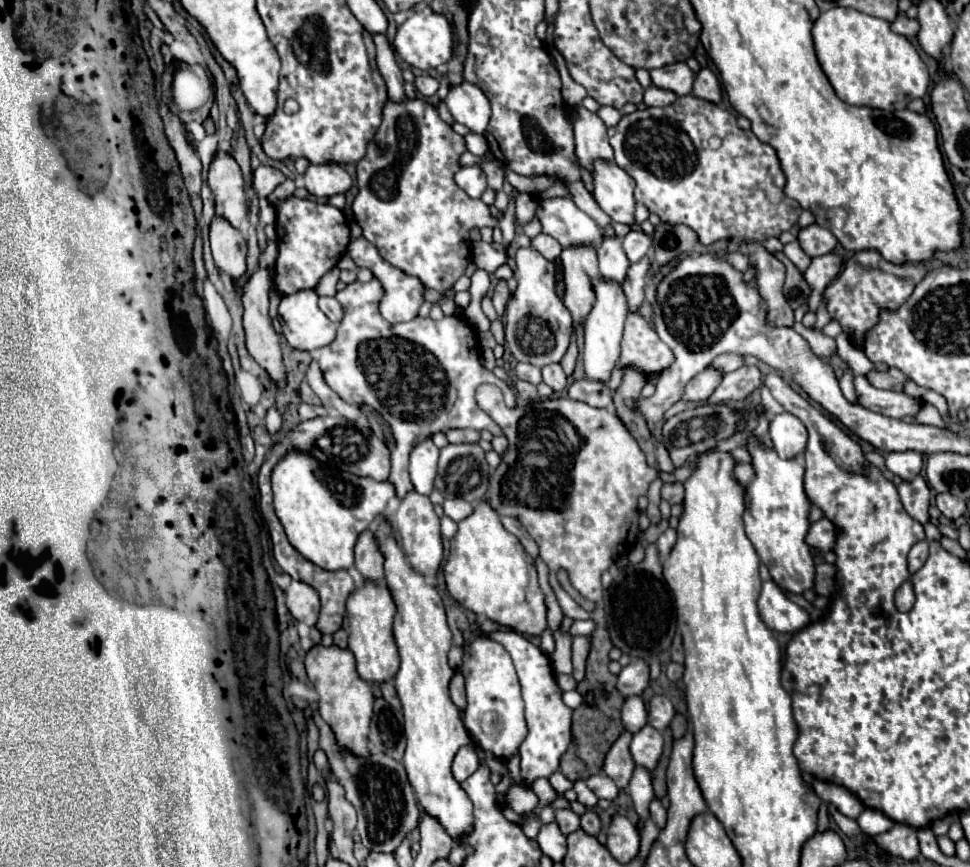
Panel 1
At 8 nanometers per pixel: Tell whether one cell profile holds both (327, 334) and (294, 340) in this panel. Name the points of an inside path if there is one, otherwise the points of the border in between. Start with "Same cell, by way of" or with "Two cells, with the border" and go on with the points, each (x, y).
Same cell, by way of (309, 333)

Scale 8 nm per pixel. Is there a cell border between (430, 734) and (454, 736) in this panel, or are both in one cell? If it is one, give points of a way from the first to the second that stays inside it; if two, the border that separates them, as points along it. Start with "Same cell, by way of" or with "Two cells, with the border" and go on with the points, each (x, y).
Same cell, by way of (447, 746)

